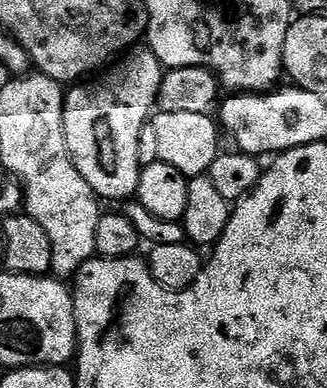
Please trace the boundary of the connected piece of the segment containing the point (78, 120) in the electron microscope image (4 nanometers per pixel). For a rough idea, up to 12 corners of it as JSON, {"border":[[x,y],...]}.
{"border":[[136,46],[64,97],[66,146],[101,201],[135,197],[165,73]]}

